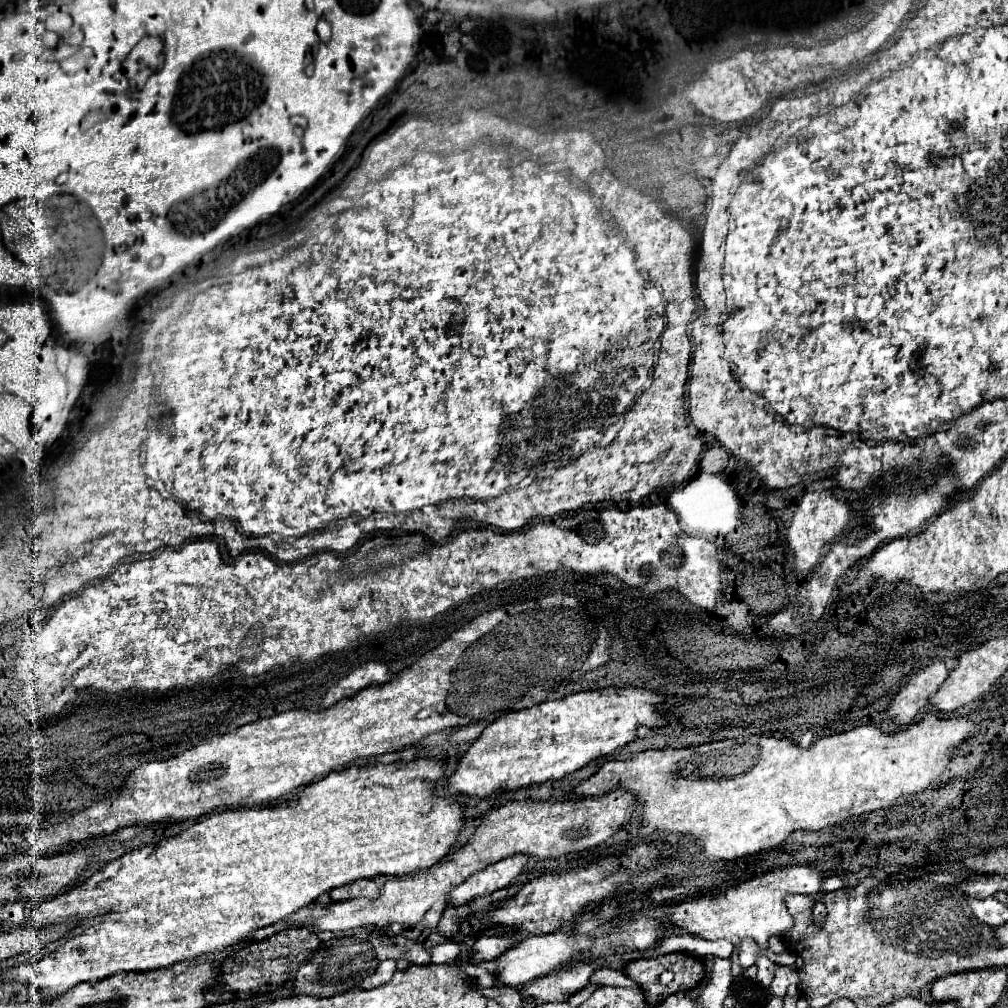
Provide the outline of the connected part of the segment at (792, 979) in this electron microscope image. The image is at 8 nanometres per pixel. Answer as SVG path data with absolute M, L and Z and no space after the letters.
M776 965L774 971L776 973L774 973L774 981L770 985L770 991L772 991L772 995L784 997L788 985L798 985L798 971L782 967L782 965Z

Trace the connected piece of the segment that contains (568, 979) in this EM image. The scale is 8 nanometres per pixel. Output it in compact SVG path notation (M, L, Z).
M578 963L578 967L570 967L566 971L556 971L554 975L546 975L542 979L536 979L534 983L526 985L522 991L522 1001L528 997L536 999L536 1003L564 1003L568 997L588 985L590 975L598 969L598 963Z

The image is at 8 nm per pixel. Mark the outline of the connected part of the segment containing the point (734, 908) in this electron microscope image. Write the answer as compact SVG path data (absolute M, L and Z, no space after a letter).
M794 865L780 867L766 875L752 877L736 887L726 891L713 891L682 901L668 909L668 921L694 933L702 939L726 939L738 946L742 939L754 939L762 949L768 948L770 937L782 937L786 929L794 925L792 915L788 913L786 899L788 895L814 895L820 893L824 885L824 875L816 865Z

